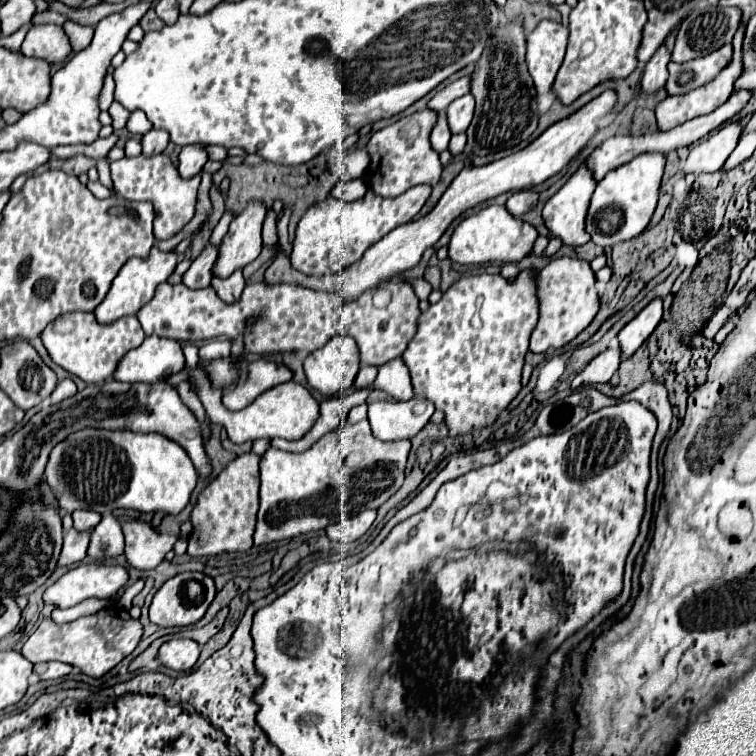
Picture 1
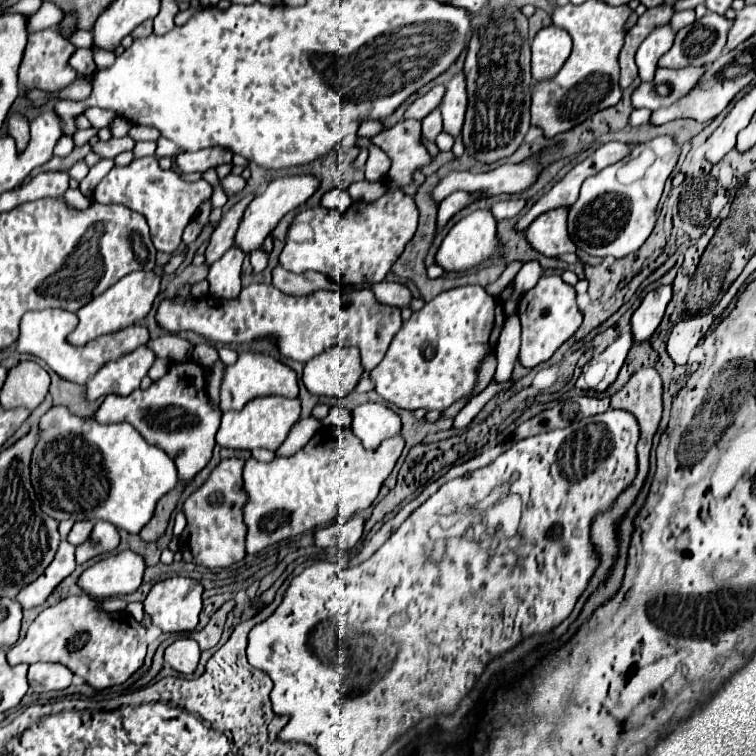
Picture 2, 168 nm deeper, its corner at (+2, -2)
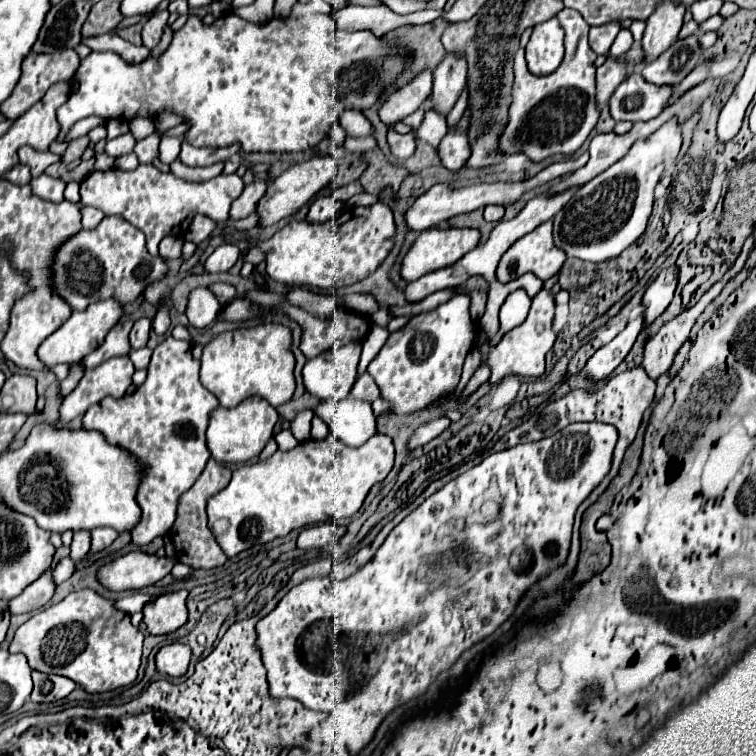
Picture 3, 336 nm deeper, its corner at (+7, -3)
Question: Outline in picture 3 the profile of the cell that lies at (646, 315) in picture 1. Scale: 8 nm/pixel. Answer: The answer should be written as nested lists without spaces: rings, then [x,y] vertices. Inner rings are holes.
[[[676,266],[666,268],[666,270],[660,272],[660,276],[644,292],[644,298],[642,298],[642,304],[644,304],[644,326],[652,324],[668,308],[668,304],[672,302],[674,288],[676,288],[676,276],[678,276]]]

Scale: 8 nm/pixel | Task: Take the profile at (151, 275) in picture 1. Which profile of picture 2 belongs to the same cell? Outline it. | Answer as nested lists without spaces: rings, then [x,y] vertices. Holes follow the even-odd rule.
[[[135,271],[133,275],[125,275],[117,285],[111,285],[105,293],[101,293],[89,305],[85,305],[77,311],[79,325],[67,337],[69,345],[83,347],[101,335],[109,335],[119,329],[125,329],[133,323],[139,323],[153,307],[153,301],[159,293],[159,281],[161,281],[161,277],[155,275],[153,271]]]

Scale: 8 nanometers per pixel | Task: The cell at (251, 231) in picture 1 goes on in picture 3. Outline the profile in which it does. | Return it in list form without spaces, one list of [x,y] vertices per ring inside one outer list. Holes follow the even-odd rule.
[[[318,156],[318,158],[294,164],[288,170],[284,170],[274,182],[268,184],[268,192],[264,194],[264,198],[256,206],[258,226],[266,228],[286,216],[296,214],[318,190],[322,190],[334,178],[334,166],[336,166],[336,162],[332,156]]]

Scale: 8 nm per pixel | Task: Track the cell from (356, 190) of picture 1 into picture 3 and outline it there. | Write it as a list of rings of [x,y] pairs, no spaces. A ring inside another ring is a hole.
[[[322,196],[322,198],[316,198],[310,206],[310,212],[308,212],[308,220],[310,222],[326,222],[330,218],[334,218],[338,212],[342,212],[344,208],[344,202],[332,198],[332,196]]]

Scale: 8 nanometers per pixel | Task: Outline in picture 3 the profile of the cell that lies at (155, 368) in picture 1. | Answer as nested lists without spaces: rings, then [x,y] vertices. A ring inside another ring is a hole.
[[[128,356],[110,358],[88,370],[78,386],[64,398],[60,406],[60,420],[68,422],[78,414],[84,414],[92,404],[100,402],[104,396],[120,398],[126,394],[128,386],[132,384],[134,364]]]

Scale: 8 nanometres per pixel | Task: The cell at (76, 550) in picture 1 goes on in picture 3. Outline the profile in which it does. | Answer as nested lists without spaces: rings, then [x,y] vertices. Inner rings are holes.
[[[50,568],[48,572],[44,572],[44,576],[40,576],[32,584],[28,584],[28,588],[24,588],[24,592],[20,596],[16,596],[16,598],[12,598],[12,602],[8,602],[10,612],[24,614],[24,612],[42,608],[54,596],[54,592],[56,592],[56,582],[52,580],[52,568]]]

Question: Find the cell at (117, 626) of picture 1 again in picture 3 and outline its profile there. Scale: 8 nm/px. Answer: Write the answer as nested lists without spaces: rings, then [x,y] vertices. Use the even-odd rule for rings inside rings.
[[[78,590],[62,602],[36,612],[26,620],[10,644],[10,652],[22,652],[34,670],[68,676],[86,692],[110,692],[136,680],[144,634],[130,624],[126,612],[114,610],[112,602],[94,590]]]

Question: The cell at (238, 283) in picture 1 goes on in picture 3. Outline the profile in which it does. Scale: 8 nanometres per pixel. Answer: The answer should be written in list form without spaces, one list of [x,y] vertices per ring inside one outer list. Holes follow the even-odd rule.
[[[220,244],[214,254],[208,256],[208,260],[204,262],[204,268],[206,272],[210,274],[216,274],[216,272],[228,272],[236,260],[240,256],[240,248],[234,246],[234,244]]]

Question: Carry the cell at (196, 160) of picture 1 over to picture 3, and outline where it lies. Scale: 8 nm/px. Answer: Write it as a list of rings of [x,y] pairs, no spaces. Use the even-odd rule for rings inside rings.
[[[182,142],[180,162],[186,166],[212,166],[216,162],[230,160],[240,150],[238,144],[228,148],[194,148],[188,142]]]

